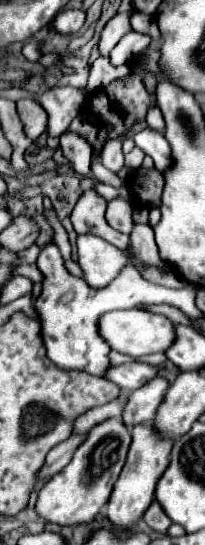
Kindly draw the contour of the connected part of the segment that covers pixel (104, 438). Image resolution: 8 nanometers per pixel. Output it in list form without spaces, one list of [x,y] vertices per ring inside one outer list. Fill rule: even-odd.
[[[109,418],[91,428],[89,438],[75,450],[73,460],[59,474],[49,478],[49,482],[45,482],[39,490],[35,504],[37,514],[45,522],[57,526],[77,526],[93,522],[97,512],[107,504],[113,492],[113,484],[123,470],[129,444],[131,434],[119,418]]]

